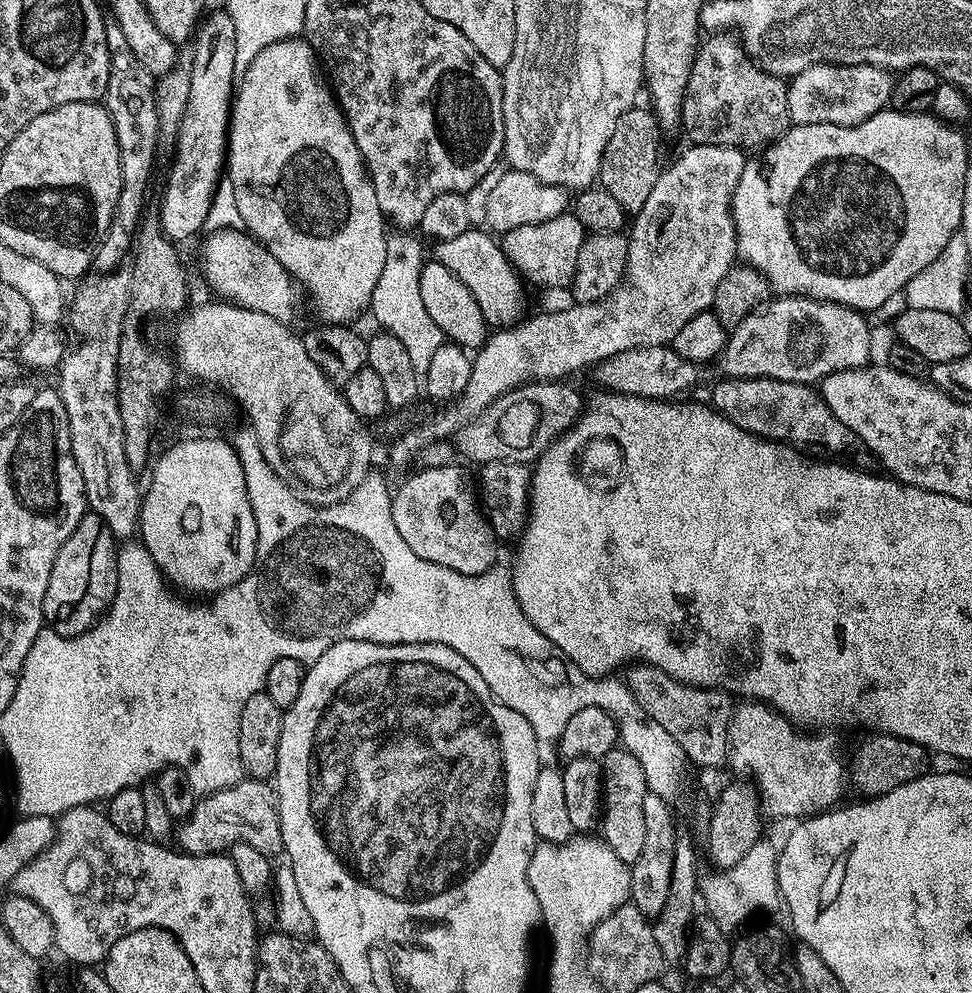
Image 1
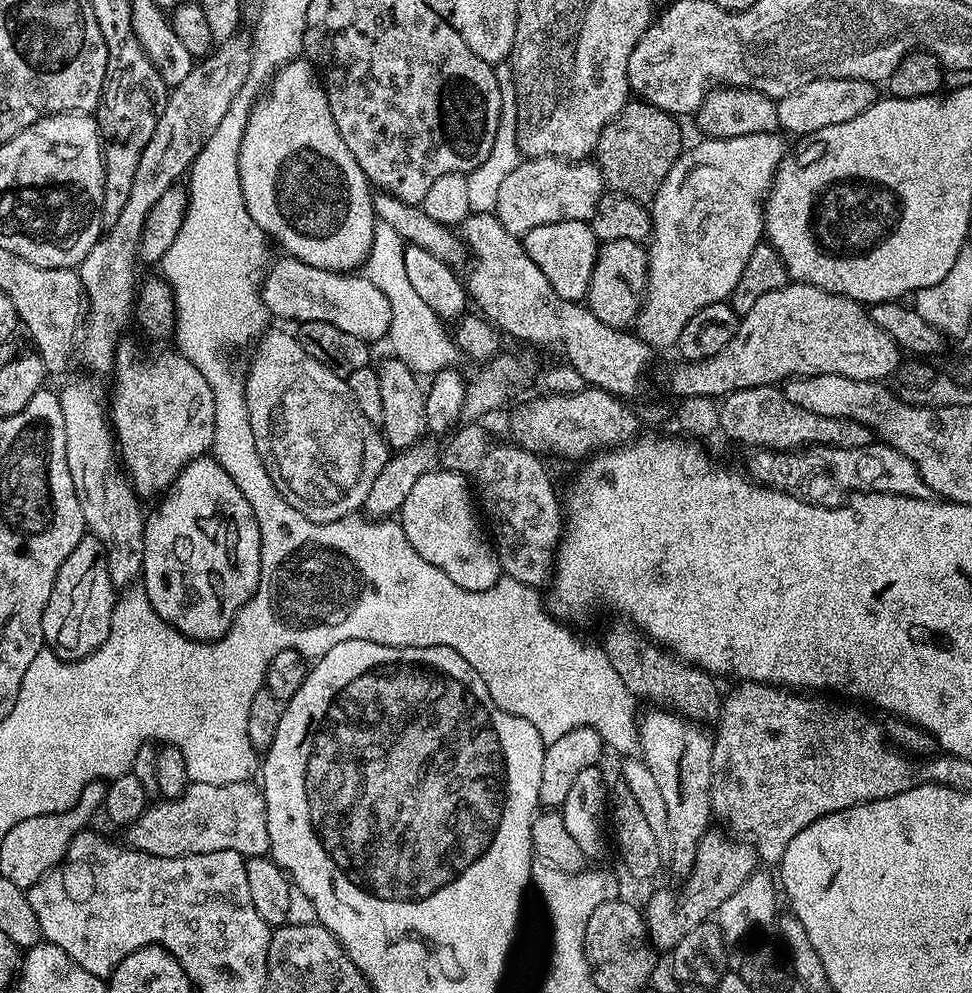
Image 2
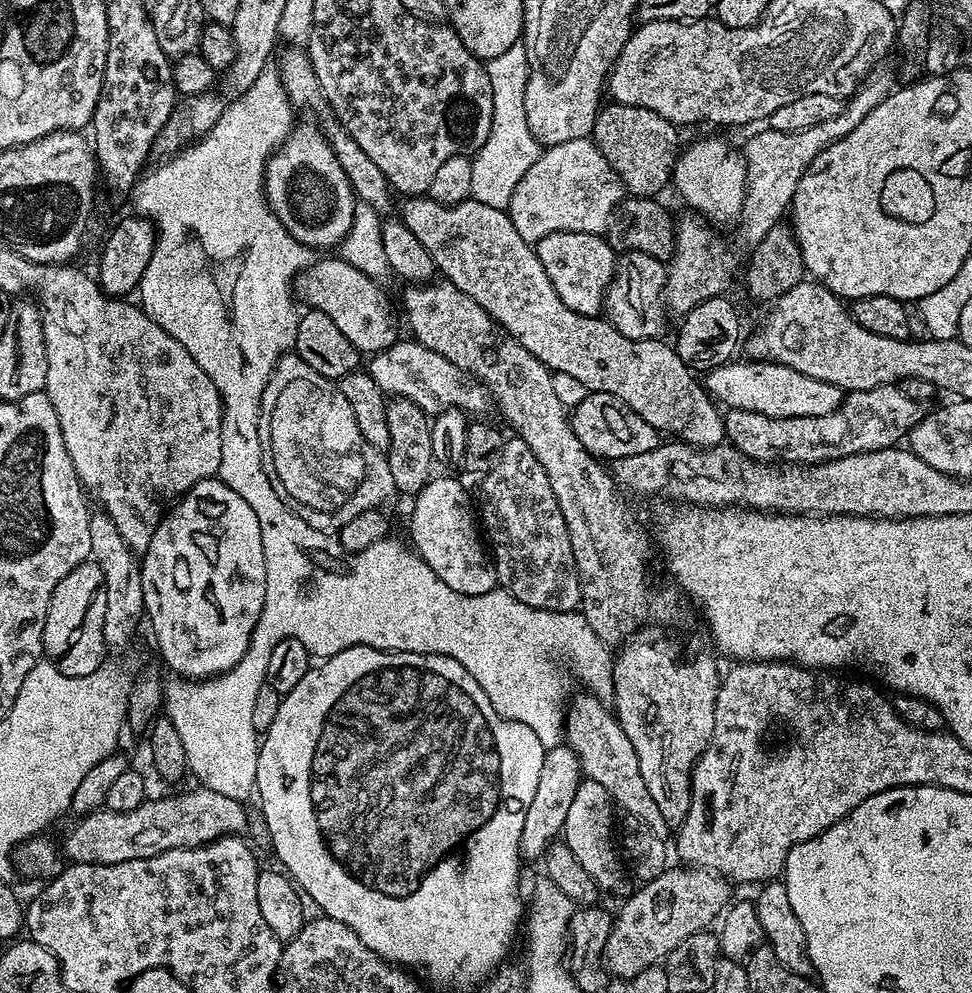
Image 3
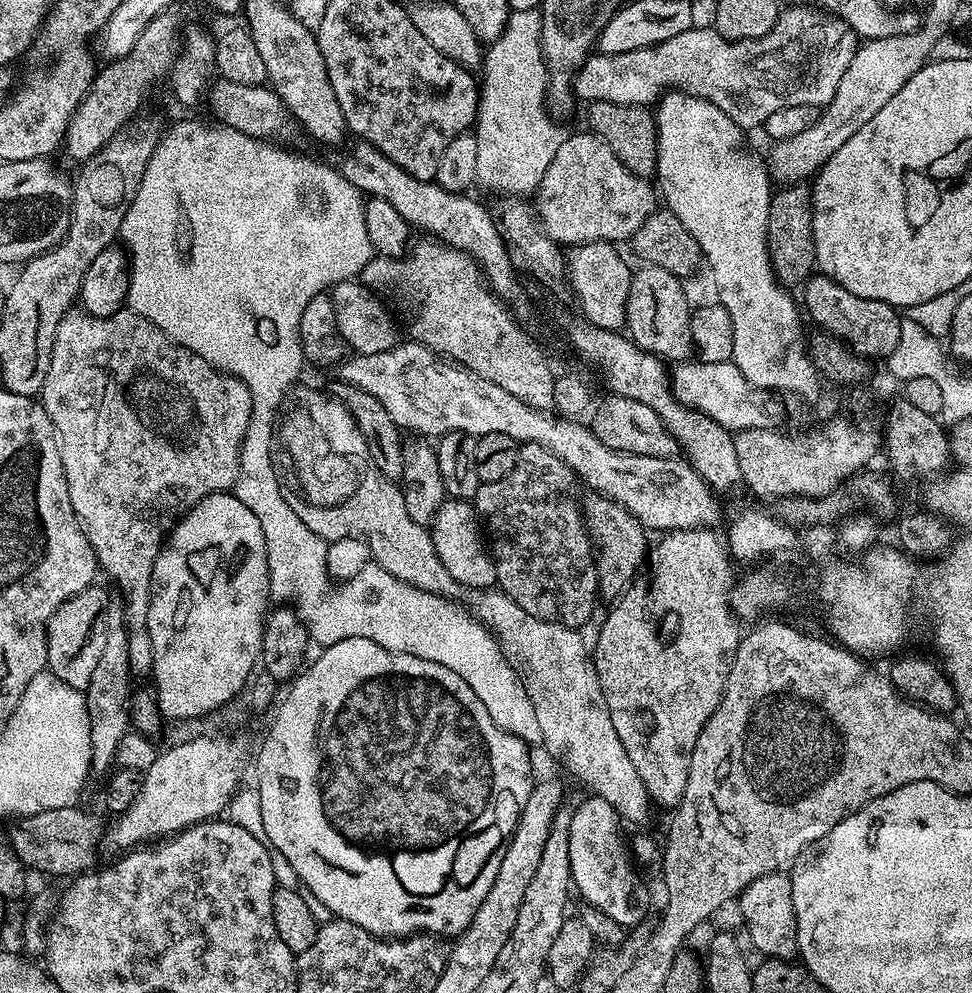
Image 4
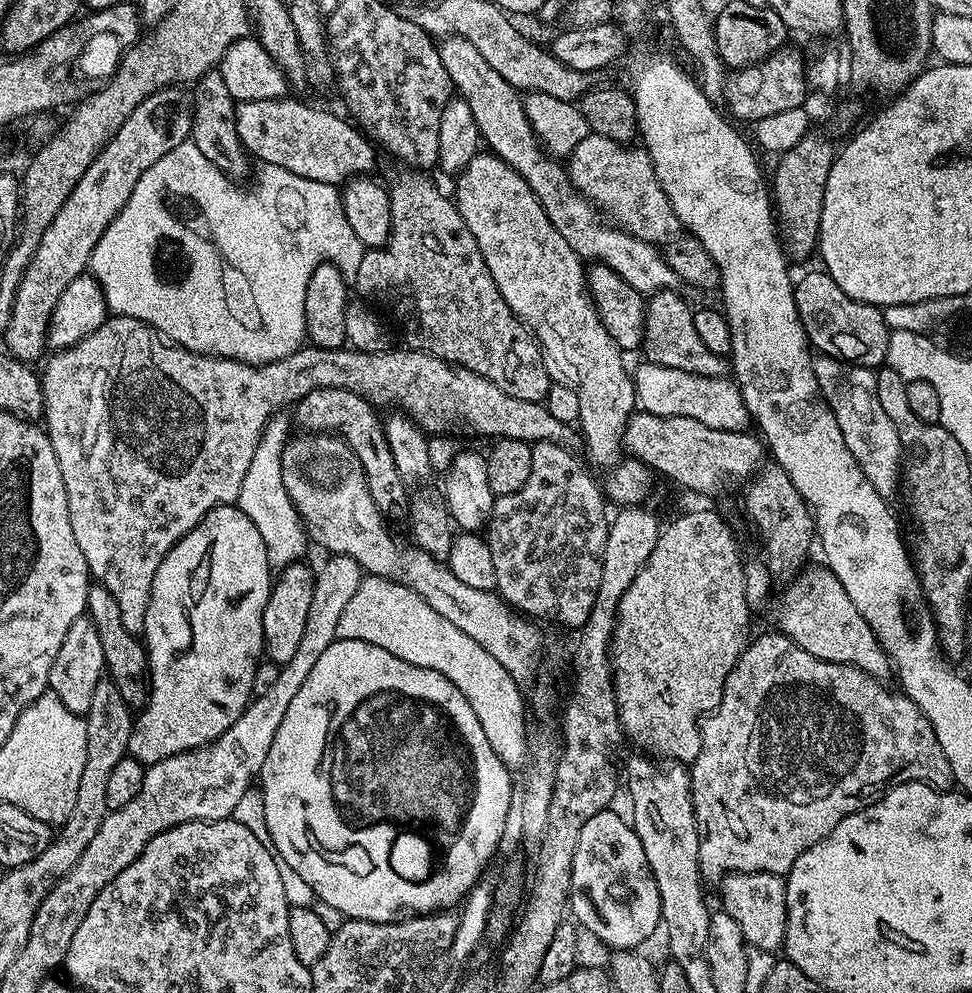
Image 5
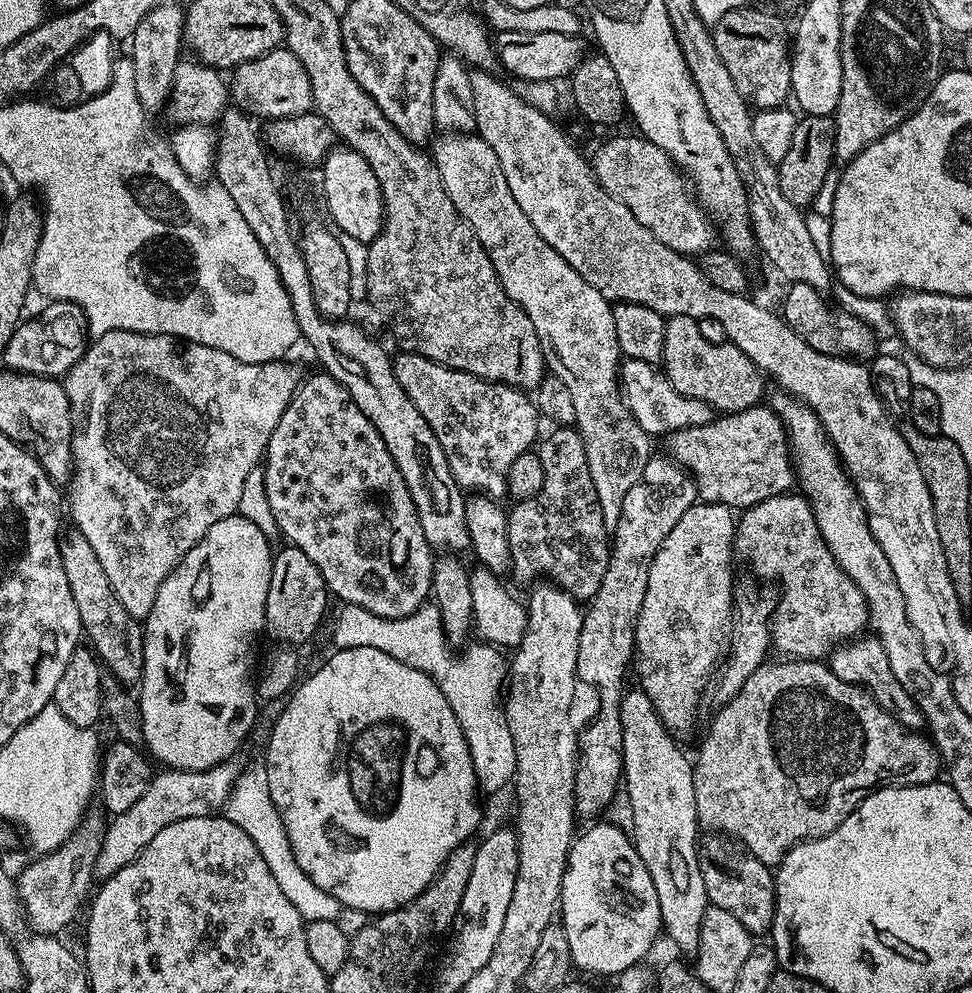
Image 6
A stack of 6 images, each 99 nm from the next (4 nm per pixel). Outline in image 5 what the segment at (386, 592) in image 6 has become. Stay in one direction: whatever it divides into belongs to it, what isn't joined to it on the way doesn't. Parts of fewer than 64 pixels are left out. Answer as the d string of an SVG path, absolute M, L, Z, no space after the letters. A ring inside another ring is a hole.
M333 388L310 390L310 394L306 394L298 401L294 411L297 422L309 433L335 434L346 441L366 474L368 489L381 512L391 513L390 510L395 504L405 503L406 482L394 466L394 454L390 454L381 417L379 415L376 417L377 409L363 396L354 394L350 390Z

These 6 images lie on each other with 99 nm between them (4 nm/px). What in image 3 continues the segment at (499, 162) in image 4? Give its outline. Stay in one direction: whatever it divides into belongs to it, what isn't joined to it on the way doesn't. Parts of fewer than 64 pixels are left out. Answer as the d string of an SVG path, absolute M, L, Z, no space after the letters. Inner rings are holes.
M516 41L505 53L489 57L485 68L493 95L493 117L489 137L471 159L471 199L495 209L507 209L514 188L540 153L540 145L530 133L526 121L525 94L529 63L526 62L523 43Z

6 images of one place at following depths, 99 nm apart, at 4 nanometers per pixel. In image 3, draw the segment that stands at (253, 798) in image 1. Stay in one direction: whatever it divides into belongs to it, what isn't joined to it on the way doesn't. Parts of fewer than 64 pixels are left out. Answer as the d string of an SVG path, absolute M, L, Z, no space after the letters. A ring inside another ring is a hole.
M196 786L193 792L186 792L182 796L174 796L166 800L145 799L138 810L129 812L89 812L87 816L79 817L76 825L64 836L62 852L74 864L117 864L130 862L142 858L154 858L164 852L179 848L197 848L223 836L240 836L249 827L250 812L244 809L245 805L234 798L226 798L226 794L214 794L214 790L203 786Z

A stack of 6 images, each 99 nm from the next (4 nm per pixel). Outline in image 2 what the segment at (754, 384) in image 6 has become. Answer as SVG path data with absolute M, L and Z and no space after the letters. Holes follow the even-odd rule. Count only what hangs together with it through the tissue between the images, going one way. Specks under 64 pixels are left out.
M618 238L618 242L603 242L599 245L594 274L590 274L590 286L586 307L606 326L627 329L640 311L644 290L648 286L648 254L644 244Z

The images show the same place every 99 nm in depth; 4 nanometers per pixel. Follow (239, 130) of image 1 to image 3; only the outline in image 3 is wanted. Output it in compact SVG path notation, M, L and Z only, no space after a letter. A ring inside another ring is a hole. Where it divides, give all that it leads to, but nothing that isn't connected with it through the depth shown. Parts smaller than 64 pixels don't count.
M297 123L283 144L272 153L268 165L264 167L264 195L268 197L273 214L282 222L282 226L286 226L288 233L313 250L335 249L352 229L358 203L356 194L352 190L350 178L346 176L346 170L342 170L338 164L334 150L315 123Z

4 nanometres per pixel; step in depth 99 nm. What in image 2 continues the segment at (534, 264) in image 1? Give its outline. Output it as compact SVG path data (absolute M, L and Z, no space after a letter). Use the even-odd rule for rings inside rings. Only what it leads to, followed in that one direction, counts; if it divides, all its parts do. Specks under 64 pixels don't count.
M567 220L566 222L550 222L546 226L534 226L522 237L526 254L534 258L534 262L546 274L550 286L564 300L580 302L587 297L590 286L590 274L594 274L594 262L598 251L598 241L591 223L587 220Z

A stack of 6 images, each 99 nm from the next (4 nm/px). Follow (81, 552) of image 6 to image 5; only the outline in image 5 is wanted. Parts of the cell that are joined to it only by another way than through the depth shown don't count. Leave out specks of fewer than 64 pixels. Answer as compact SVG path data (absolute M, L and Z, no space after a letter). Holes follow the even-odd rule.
M93 583L88 590L86 615L94 622L98 630L98 639L102 641L102 654L107 675L114 682L118 694L128 703L129 708L139 710L148 703L150 677L148 675L148 649L140 636L132 636L122 622L122 610L114 602L114 594L101 584Z

